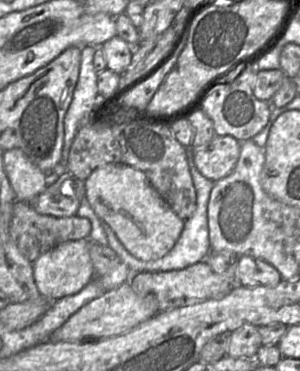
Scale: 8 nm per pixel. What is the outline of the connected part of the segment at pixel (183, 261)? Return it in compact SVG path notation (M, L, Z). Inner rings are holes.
M188 145L185 147L186 147L186 156L190 168L190 173L192 176L193 185L196 190L197 205L194 213L185 220L183 231L181 232L181 235L178 238L177 242L175 243L174 247L166 255L156 260L150 260L150 261L140 260L135 256L133 256L124 247L124 245L119 241L119 239L115 235L112 228L107 223L104 222L101 223L108 240L108 246L112 248L119 255L122 262L127 264L127 266L131 270L131 273L133 274L141 271L168 271L168 270L185 268L192 264L205 260L211 251L210 241L209 241L207 207L208 207L211 190L215 182L204 177L197 169L194 162L194 149L192 145Z

